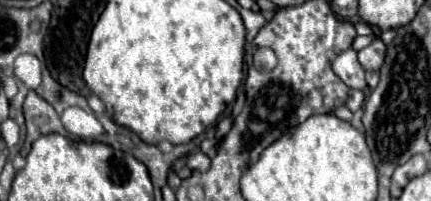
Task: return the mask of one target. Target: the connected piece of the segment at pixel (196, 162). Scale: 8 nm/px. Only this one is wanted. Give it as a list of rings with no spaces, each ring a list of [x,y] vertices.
[[[197,151],[197,153],[187,155],[187,161],[185,161],[185,163],[187,163],[187,167],[193,169],[193,171],[207,171],[209,165],[211,165],[211,159],[209,159],[205,153]]]

